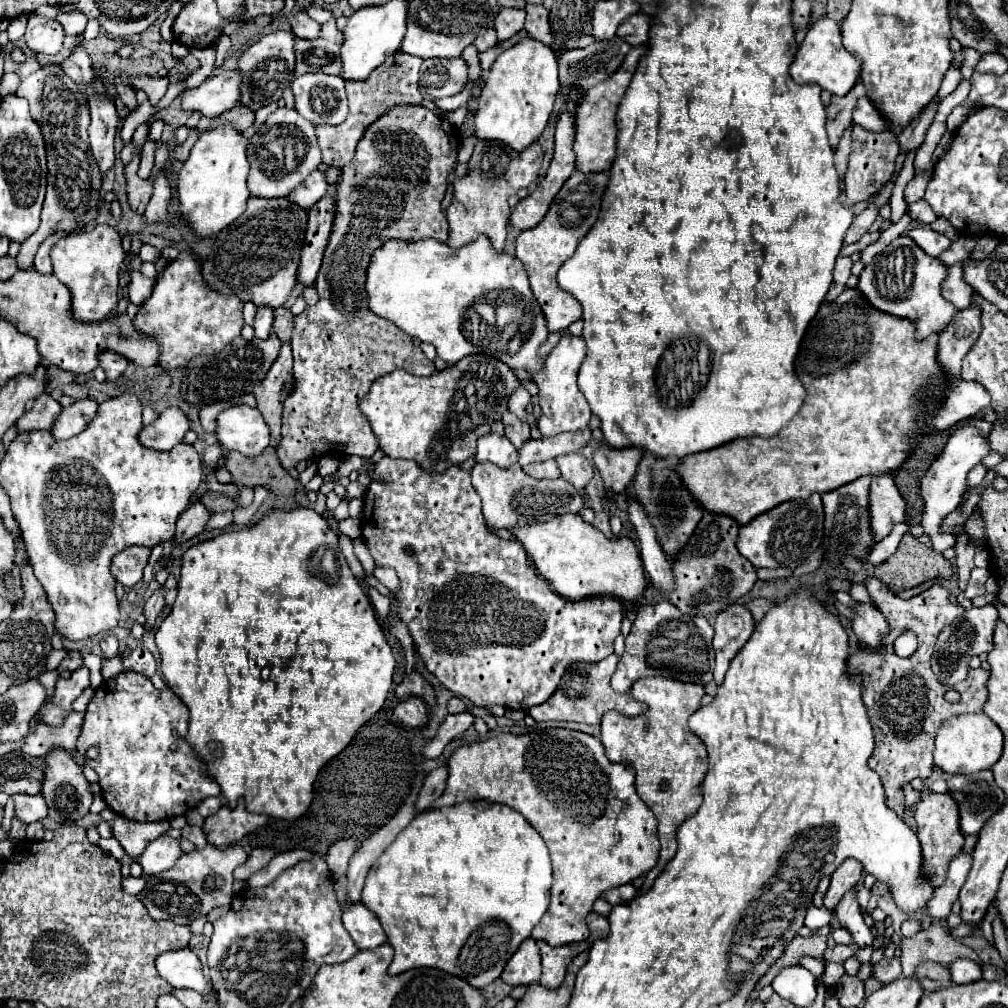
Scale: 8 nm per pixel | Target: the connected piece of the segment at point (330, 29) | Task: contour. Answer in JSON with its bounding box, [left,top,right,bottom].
[296,19,344,75]

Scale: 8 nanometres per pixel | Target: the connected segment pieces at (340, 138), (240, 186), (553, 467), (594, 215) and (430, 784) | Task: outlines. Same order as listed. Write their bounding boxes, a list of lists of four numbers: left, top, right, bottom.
[[316,51,422,167],[176,123,250,235],[522,459,560,479],[516,171,610,331],[414,767,448,811]]

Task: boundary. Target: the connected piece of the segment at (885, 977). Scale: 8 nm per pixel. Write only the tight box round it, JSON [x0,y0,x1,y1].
[874,957,902,983]

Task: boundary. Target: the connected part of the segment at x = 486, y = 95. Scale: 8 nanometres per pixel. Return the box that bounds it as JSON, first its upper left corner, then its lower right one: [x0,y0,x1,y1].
[474,37,558,151]

